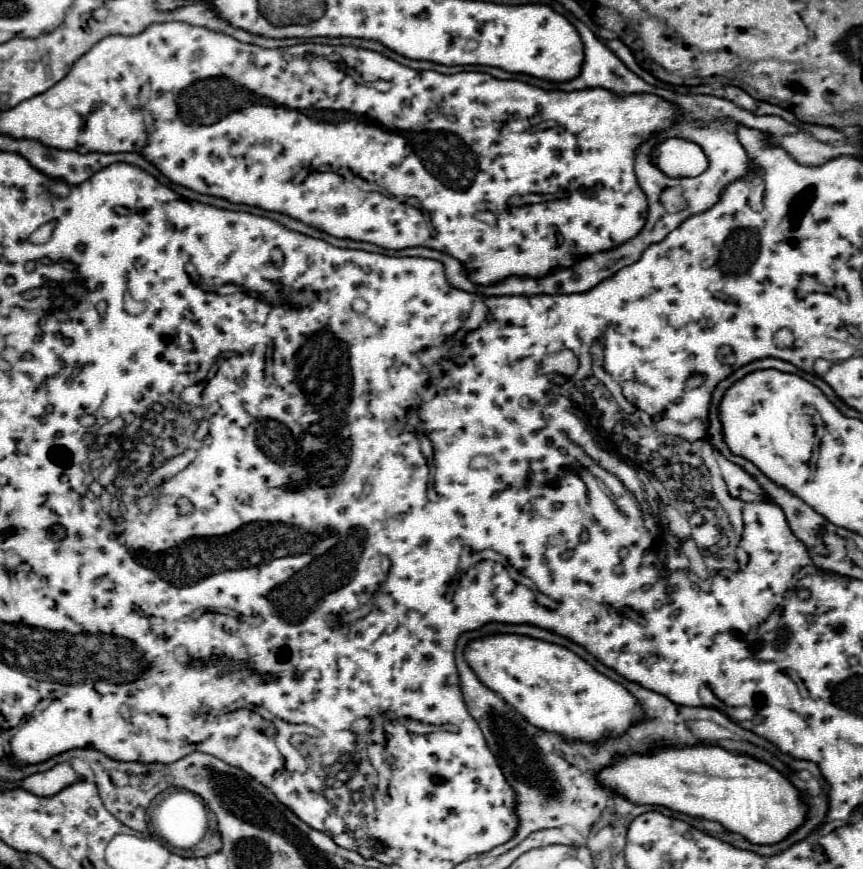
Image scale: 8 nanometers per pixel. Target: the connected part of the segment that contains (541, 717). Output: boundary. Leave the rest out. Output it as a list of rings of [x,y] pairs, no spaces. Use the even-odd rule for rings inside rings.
[[[491,635],[471,641],[465,649],[465,659],[477,677],[495,693],[499,693],[525,721],[537,725],[543,731],[559,733],[565,741],[575,743],[599,743],[605,737],[621,737],[631,725],[643,721],[645,713],[639,701],[617,681],[601,675],[593,665],[583,661],[567,647],[539,641],[523,635]]]

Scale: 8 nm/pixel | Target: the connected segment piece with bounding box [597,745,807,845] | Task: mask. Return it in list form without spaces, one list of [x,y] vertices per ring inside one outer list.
[[[695,745],[695,747],[659,747],[651,755],[631,755],[617,757],[613,767],[605,767],[597,774],[597,781],[619,791],[633,803],[653,803],[663,805],[679,813],[693,817],[703,817],[709,821],[719,821],[727,831],[743,835],[747,841],[757,845],[777,843],[795,831],[807,817],[807,807],[803,805],[799,791],[773,767],[757,761],[749,755],[739,755],[725,751],[717,745]]]

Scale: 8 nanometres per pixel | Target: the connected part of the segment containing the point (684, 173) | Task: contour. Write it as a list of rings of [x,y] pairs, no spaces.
[[[667,139],[651,153],[659,169],[669,177],[695,177],[707,169],[699,145],[685,139]]]

